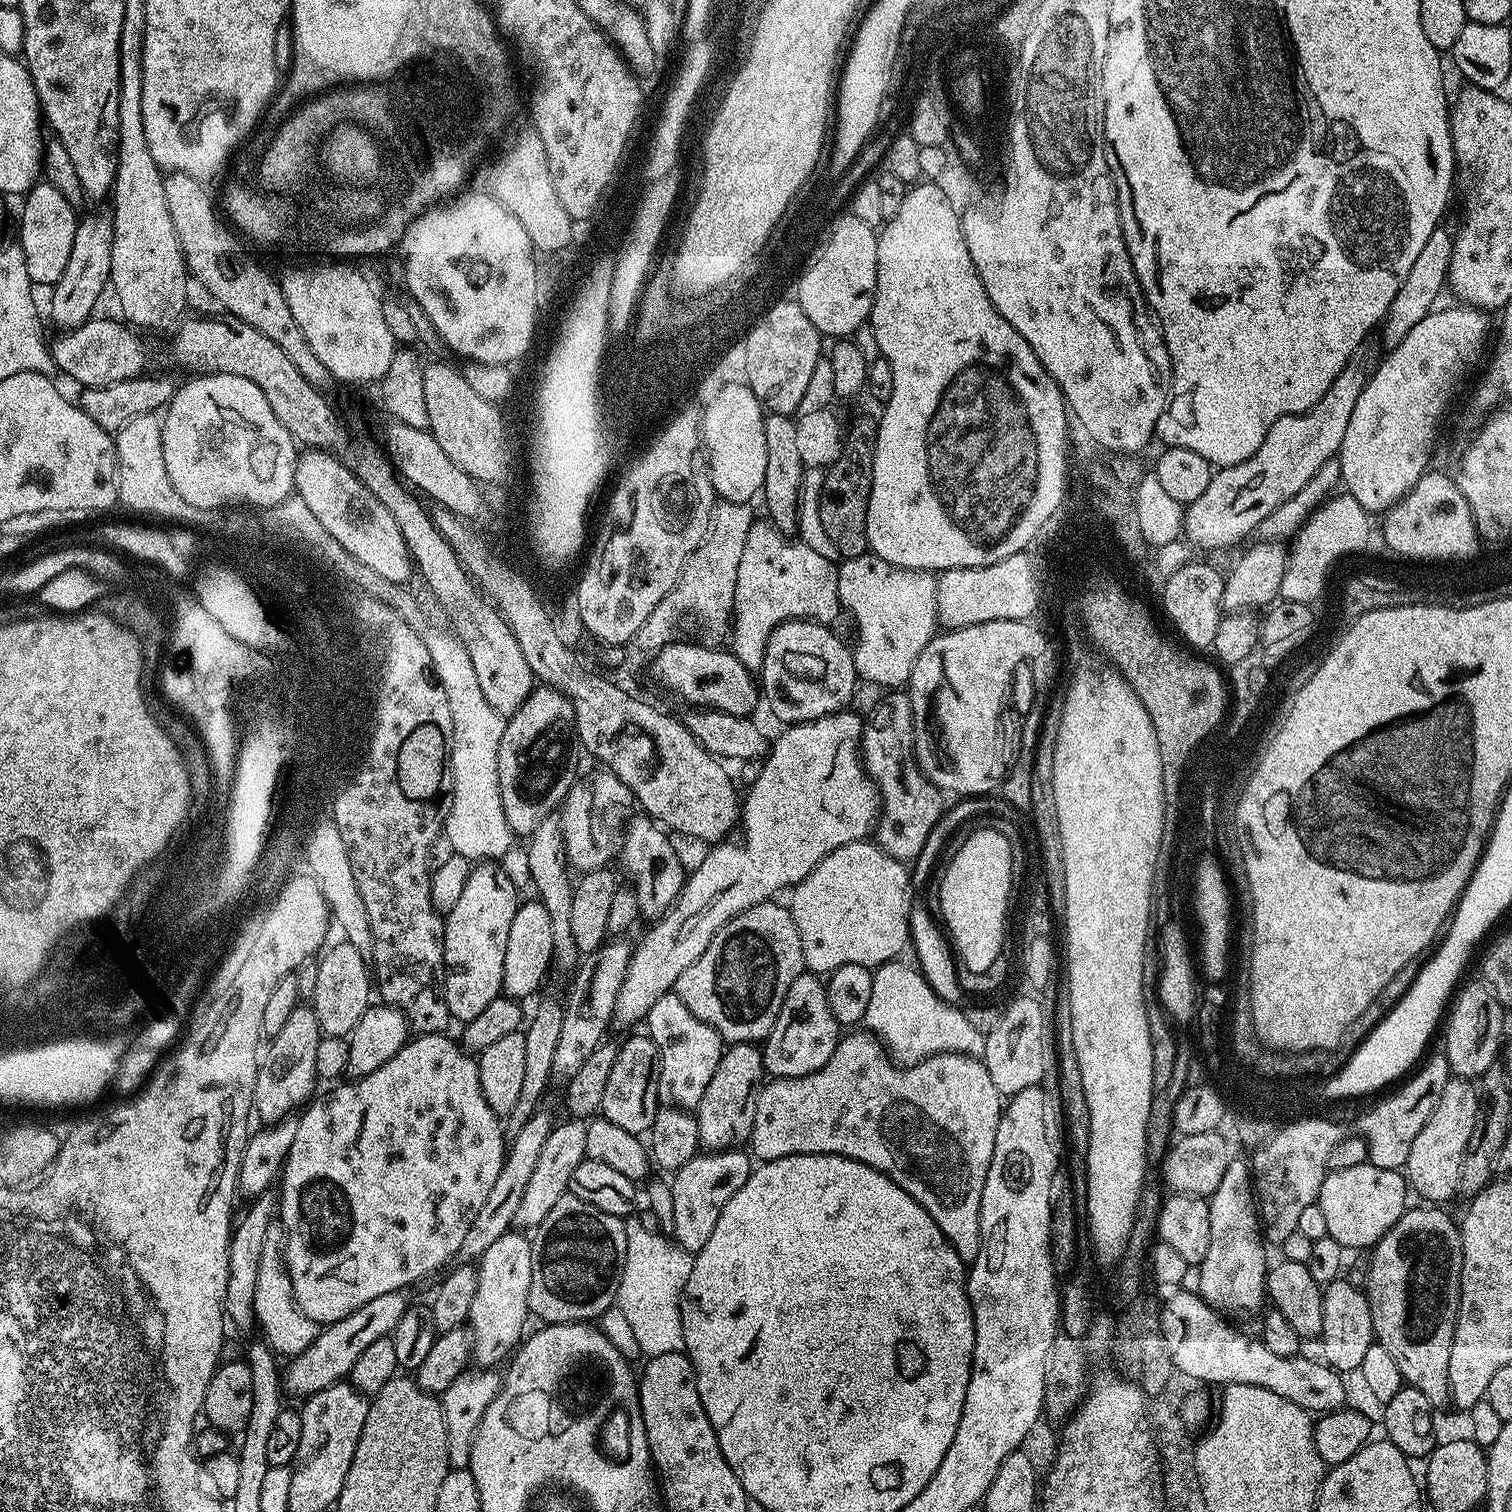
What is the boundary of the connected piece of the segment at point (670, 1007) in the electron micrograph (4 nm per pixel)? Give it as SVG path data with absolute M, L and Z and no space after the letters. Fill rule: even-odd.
M675 991L662 994L662 998L650 1006L647 1024L646 1034L660 1051L658 1094L661 1105L696 1110L725 1052L725 1040L714 1026L702 1022L702 1018L694 1018L694 1014L686 1010L686 1002L682 1002Z

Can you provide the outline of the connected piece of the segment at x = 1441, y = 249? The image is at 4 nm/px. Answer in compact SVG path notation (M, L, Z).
M1441 226L1426 238L1426 246L1418 253L1418 259L1415 260L1414 266L1410 266L1410 274L1406 274L1406 282L1394 294L1394 302L1390 302L1390 310L1386 313L1382 321L1384 328L1385 345L1389 349L1398 346L1422 318L1426 318L1429 312L1437 307L1436 299L1440 296L1440 291L1445 291L1448 282L1448 271L1450 270L1450 258L1452 257L1452 237L1451 231L1447 232L1447 227Z

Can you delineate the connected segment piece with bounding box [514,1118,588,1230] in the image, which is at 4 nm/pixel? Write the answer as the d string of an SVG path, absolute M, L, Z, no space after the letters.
M564 1118L550 1130L550 1138L546 1138L542 1146L542 1155L538 1157L538 1163L534 1166L534 1174L530 1182L526 1182L526 1191L522 1194L522 1203L518 1206L515 1227L520 1230L535 1230L540 1227L546 1214L571 1189L572 1175L578 1170L578 1162L586 1159L586 1132L587 1123L580 1118Z

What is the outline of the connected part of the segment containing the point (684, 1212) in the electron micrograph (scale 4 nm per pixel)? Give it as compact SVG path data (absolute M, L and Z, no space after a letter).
M725 1150L705 1151L686 1162L671 1177L674 1194L674 1235L675 1243L693 1254L702 1250L706 1242L710 1242L710 1234L714 1234L714 1226L726 1210L726 1202L742 1190L746 1178L751 1174L754 1164L747 1151Z

